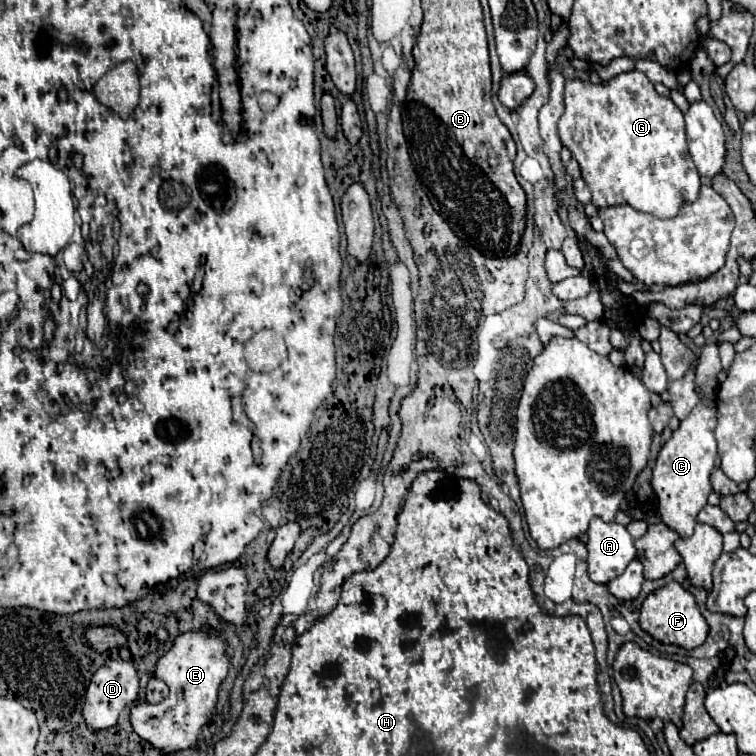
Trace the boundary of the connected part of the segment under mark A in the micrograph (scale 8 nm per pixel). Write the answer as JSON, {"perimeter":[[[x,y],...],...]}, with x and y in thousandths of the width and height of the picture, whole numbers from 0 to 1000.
{"perimeter":[[[786,685],[778,698],[778,759],[791,772],[804,772],[820,762],[841,738],[841,722],[833,704],[815,693]]]}

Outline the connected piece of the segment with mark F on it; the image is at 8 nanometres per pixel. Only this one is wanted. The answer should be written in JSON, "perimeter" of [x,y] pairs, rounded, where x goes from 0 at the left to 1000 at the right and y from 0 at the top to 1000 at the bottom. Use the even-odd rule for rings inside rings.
{"perimeter":[[[886,767],[881,775],[876,775],[873,780],[854,788],[854,794],[849,799],[849,812],[847,812],[847,828],[860,841],[865,841],[870,849],[876,849],[876,852],[886,849],[886,852],[902,854],[907,860],[926,854],[934,847],[937,833],[939,833],[931,815],[923,807],[921,788],[915,783],[910,783],[907,778],[902,778],[902,772],[897,772],[894,767]]]}

